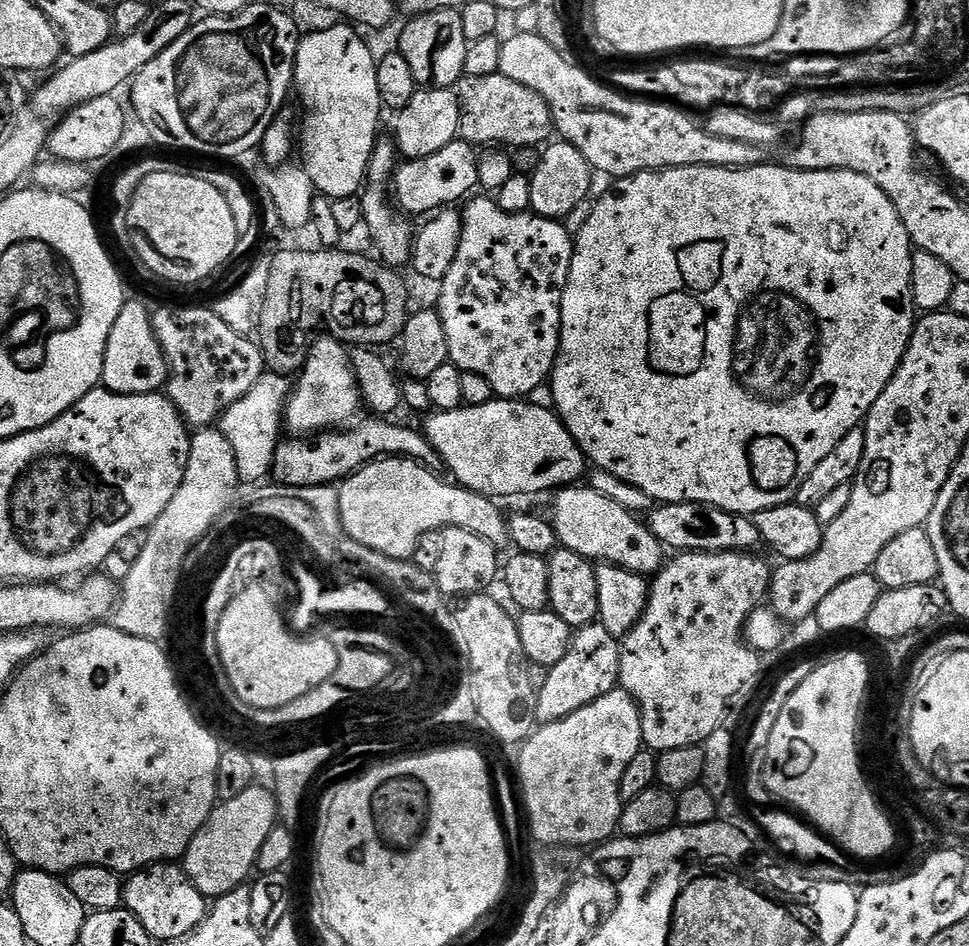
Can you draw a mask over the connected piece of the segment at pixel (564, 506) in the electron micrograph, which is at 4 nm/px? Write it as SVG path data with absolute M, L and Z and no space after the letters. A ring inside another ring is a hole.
M589 486L562 488L552 498L550 523L556 532L557 541L563 547L574 550L574 554L582 554L593 562L613 564L645 578L661 571L665 563L661 542L654 538L647 523L639 515L627 512L613 499Z

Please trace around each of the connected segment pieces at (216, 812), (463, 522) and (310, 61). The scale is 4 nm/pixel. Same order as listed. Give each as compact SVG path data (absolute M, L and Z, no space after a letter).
M253 786L238 794L238 798L217 803L182 857L182 867L192 879L192 885L205 898L224 896L241 887L247 881L244 879L253 875L259 850L277 824L276 797L269 789L267 792L264 788Z
M381 458L353 472L338 488L343 535L349 541L400 560L411 558L418 538L430 530L470 530L470 534L486 538L497 550L512 544L509 517L504 516L493 497L471 492L436 475L440 474L407 458Z
M344 22L336 23L340 24L324 28L321 32L312 32L309 36L307 33L301 39L294 77L295 95L300 95L304 103L304 129L298 132L298 152L304 155L302 167L306 174L310 174L310 182L314 182L317 193L331 201L350 198L361 191L360 183L366 180L368 163L378 143L376 131L380 128L382 113L376 73L377 57L372 57L367 42L356 33L359 31L355 27Z

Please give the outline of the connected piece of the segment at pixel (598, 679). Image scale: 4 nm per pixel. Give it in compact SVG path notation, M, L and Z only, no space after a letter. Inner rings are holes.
M599 622L575 629L570 650L566 650L562 662L548 669L546 683L536 689L536 724L570 718L574 710L582 710L582 706L590 706L590 702L602 698L602 694L614 691L620 683L620 646L621 641Z

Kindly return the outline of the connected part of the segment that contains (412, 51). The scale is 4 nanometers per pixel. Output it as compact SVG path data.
M439 8L436 12L426 12L423 16L417 16L407 22L409 24L400 36L398 51L406 58L417 85L447 89L459 85L459 80L464 76L466 50L469 46L466 34L462 34L459 11L454 8Z

